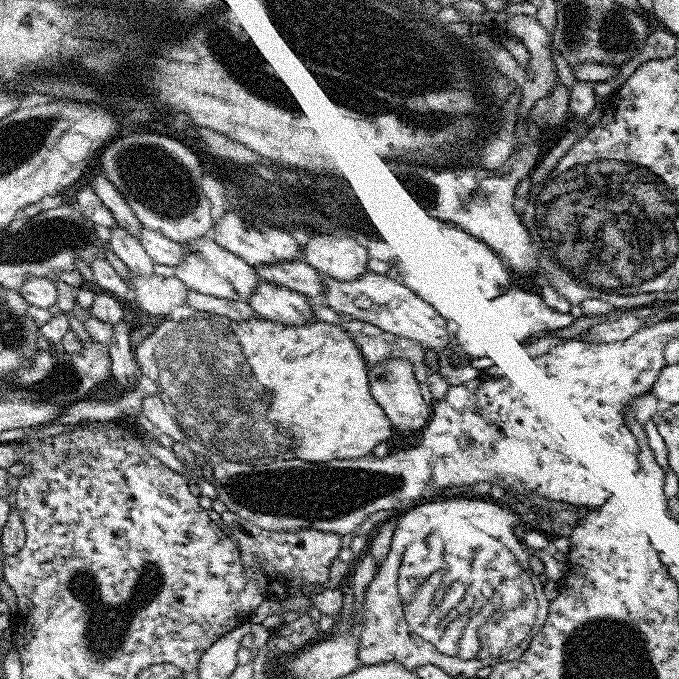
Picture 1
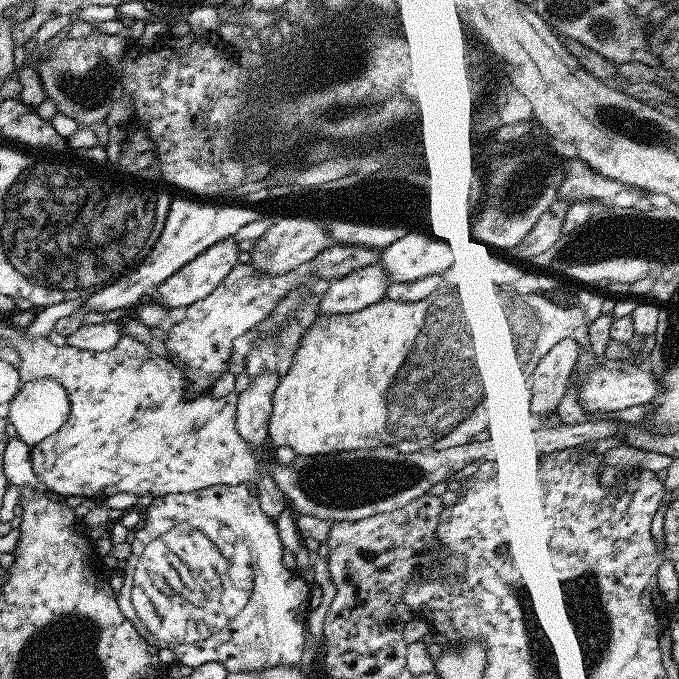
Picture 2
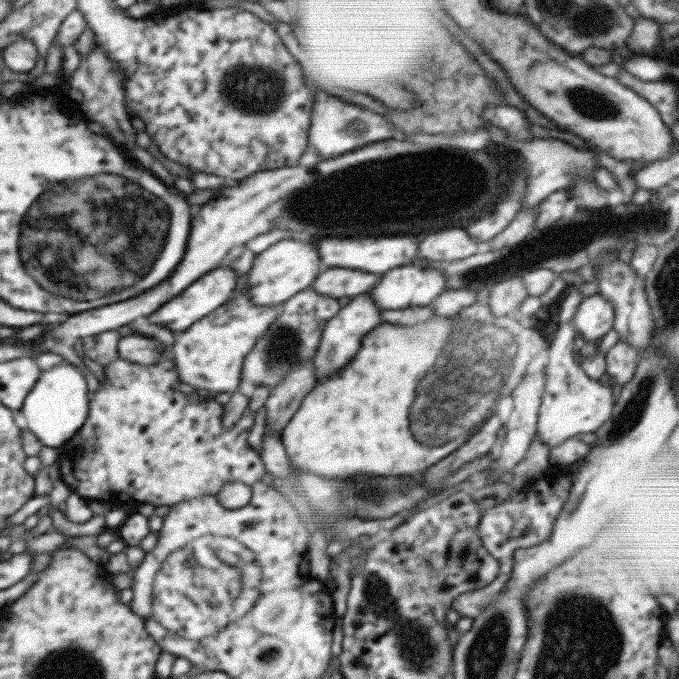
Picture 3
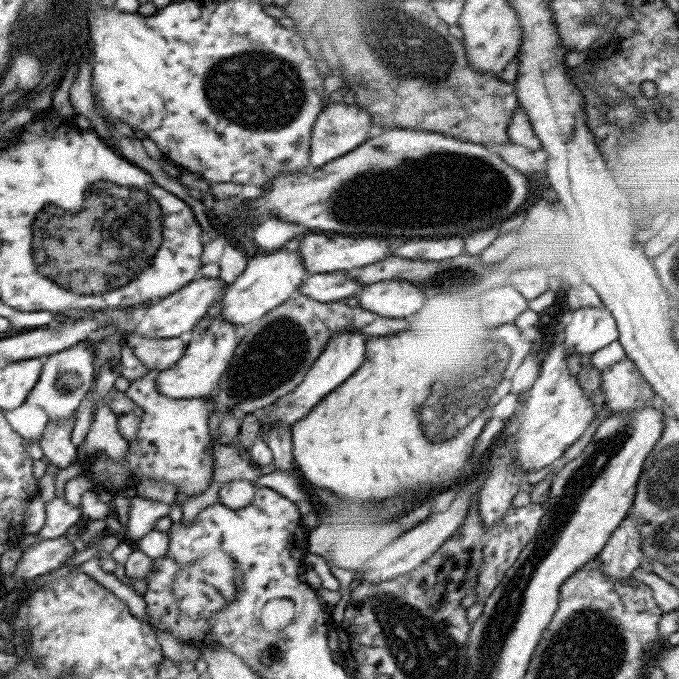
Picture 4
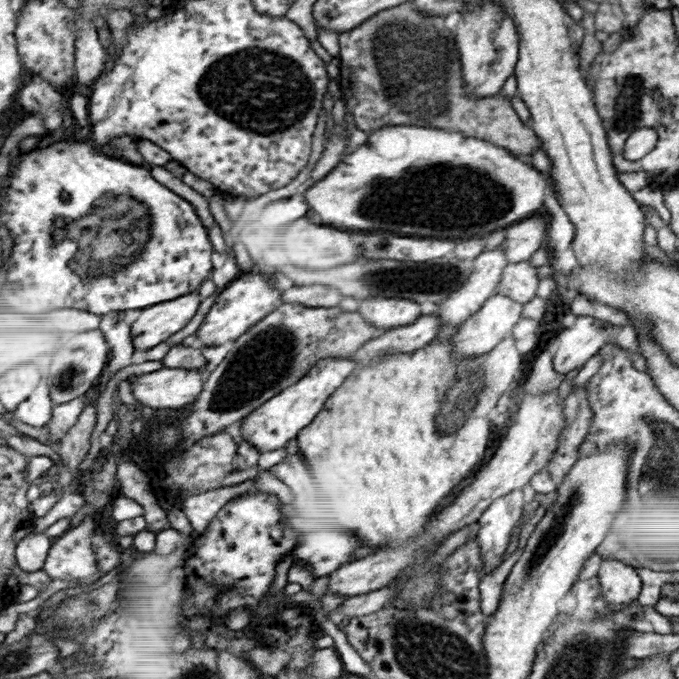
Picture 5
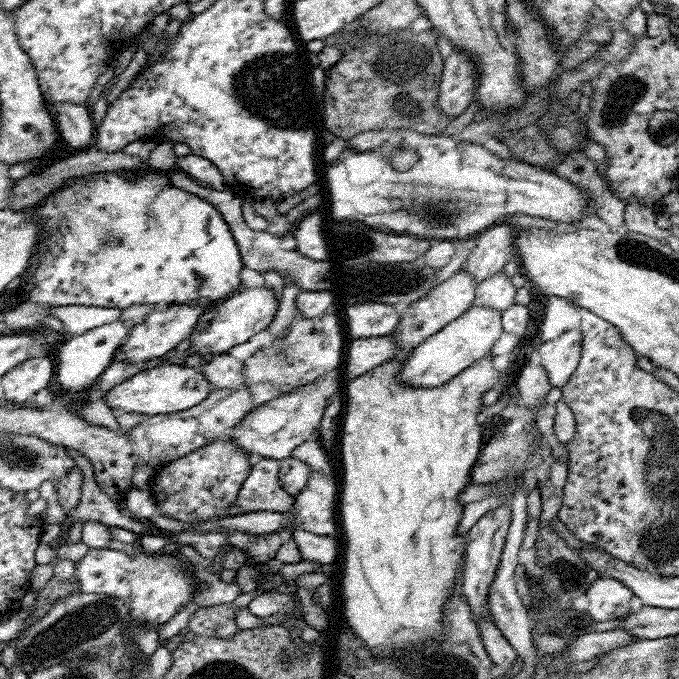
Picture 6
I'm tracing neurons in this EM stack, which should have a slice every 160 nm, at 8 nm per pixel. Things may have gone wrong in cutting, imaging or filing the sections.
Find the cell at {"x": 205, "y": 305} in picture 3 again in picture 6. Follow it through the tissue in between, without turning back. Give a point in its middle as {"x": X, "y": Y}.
{"x": 164, "y": 331}

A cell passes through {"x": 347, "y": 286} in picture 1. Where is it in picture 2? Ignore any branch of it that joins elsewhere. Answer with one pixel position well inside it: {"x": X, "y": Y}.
{"x": 205, "y": 339}

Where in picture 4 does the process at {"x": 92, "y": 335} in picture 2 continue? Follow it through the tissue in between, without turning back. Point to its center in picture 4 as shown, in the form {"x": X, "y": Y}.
{"x": 161, "y": 355}

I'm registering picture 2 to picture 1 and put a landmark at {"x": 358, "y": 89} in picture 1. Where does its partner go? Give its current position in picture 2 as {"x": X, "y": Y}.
{"x": 308, "y": 115}

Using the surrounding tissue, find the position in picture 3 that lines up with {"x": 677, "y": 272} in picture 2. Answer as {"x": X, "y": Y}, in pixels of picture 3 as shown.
{"x": 659, "y": 261}

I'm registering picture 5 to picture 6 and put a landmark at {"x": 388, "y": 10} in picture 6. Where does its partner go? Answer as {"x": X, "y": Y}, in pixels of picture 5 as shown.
{"x": 402, "y": 9}

